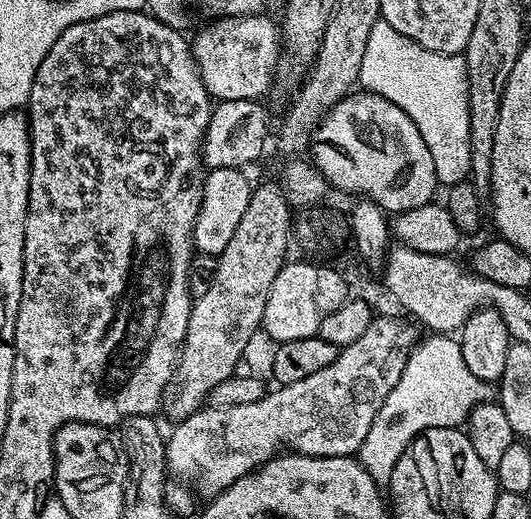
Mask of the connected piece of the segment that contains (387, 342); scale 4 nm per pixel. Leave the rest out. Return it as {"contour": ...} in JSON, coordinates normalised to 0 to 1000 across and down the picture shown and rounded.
{"contour":[[[704,609],[699,630],[691,630],[669,661],[648,667],[637,678],[631,699],[616,699],[608,715],[593,715],[593,723],[578,723],[578,730],[563,730],[563,738],[516,748],[516,757],[514,751],[501,755],[499,765],[480,776],[395,778],[331,813],[324,821],[326,836],[316,836],[311,854],[316,909],[335,925],[360,927],[367,919],[375,934],[373,952],[399,961],[435,931],[531,869],[588,881],[661,881],[678,875],[684,846],[691,846],[691,830],[699,830],[699,815],[706,815],[706,800],[714,800],[714,784],[721,784],[729,761],[736,761],[744,738],[751,738],[751,723],[759,723],[759,707],[766,707],[770,680],[789,655],[787,628],[776,617],[755,611]]]}

